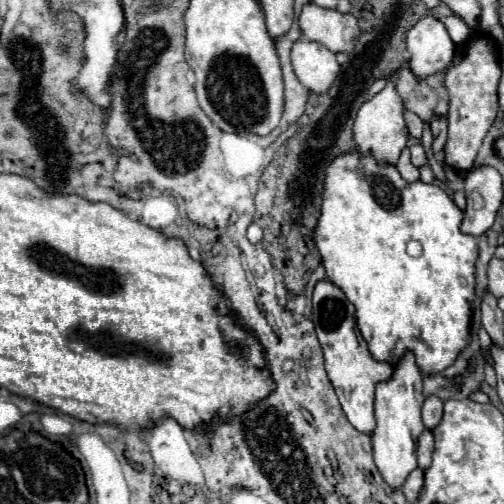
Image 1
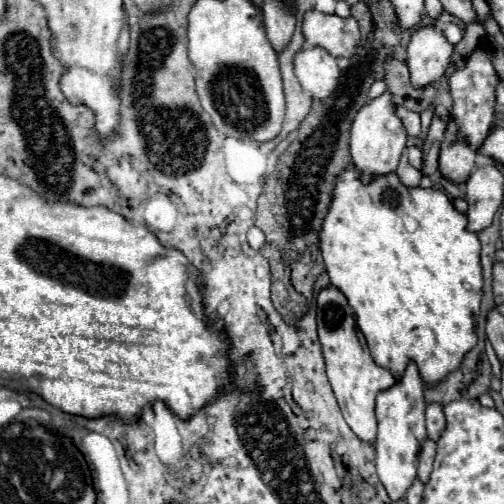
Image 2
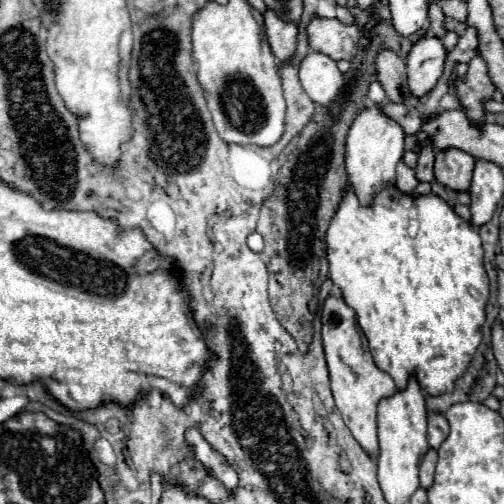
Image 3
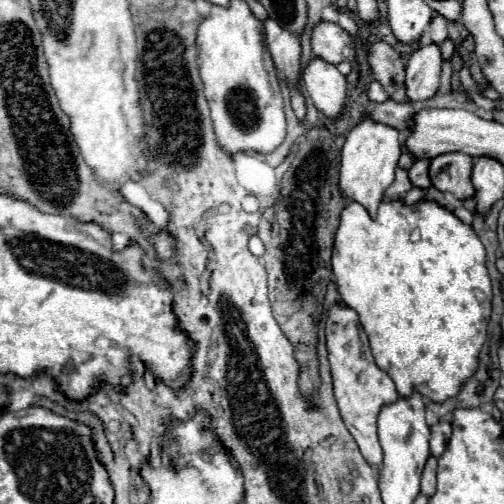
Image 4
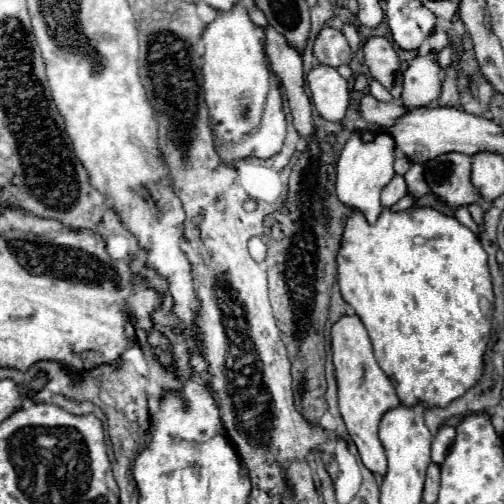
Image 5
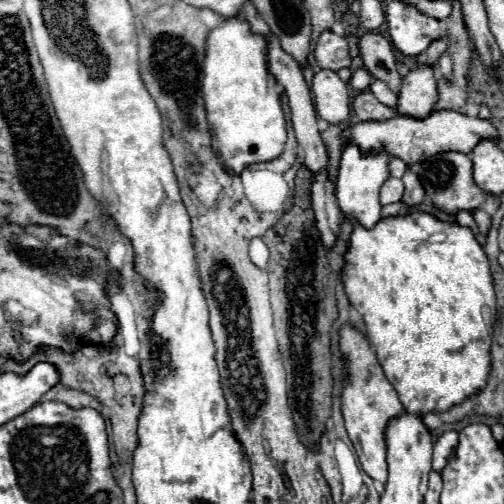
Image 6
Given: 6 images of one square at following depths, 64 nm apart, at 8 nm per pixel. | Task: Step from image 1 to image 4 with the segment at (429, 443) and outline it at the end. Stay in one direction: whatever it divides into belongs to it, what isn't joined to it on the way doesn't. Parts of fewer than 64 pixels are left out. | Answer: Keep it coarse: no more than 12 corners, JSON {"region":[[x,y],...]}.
{"region":[[430,456],[422,472],[422,492],[436,492],[436,458]]}

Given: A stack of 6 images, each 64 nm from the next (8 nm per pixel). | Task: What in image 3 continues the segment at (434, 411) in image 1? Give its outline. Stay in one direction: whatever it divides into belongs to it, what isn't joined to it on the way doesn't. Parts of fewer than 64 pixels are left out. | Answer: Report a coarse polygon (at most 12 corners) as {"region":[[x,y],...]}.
{"region":[[442,414],[428,416],[428,442],[434,450],[448,436],[448,420]]}

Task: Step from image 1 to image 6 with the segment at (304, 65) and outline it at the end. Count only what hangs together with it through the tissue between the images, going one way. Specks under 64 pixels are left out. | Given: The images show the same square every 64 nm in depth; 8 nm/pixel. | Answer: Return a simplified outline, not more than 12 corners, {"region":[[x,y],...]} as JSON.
{"region":[[332,70],[314,74],[320,118],[340,124],[350,116],[346,82]]}

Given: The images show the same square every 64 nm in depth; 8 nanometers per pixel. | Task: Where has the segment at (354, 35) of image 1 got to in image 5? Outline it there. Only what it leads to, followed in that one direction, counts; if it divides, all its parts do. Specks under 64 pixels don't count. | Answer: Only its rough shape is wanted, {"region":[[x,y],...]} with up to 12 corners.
{"region":[[322,28],[314,42],[320,64],[350,64],[352,50],[340,30]]}

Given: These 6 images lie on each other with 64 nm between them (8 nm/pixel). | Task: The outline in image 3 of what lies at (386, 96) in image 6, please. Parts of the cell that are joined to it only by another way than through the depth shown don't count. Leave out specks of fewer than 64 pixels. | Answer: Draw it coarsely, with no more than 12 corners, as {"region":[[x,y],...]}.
{"region":[[378,82],[370,84],[368,98],[374,104],[388,100]]}

